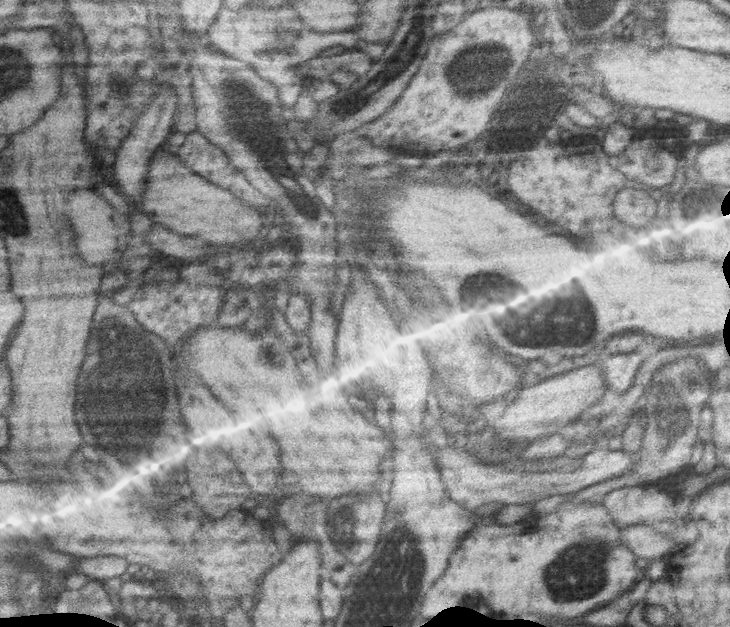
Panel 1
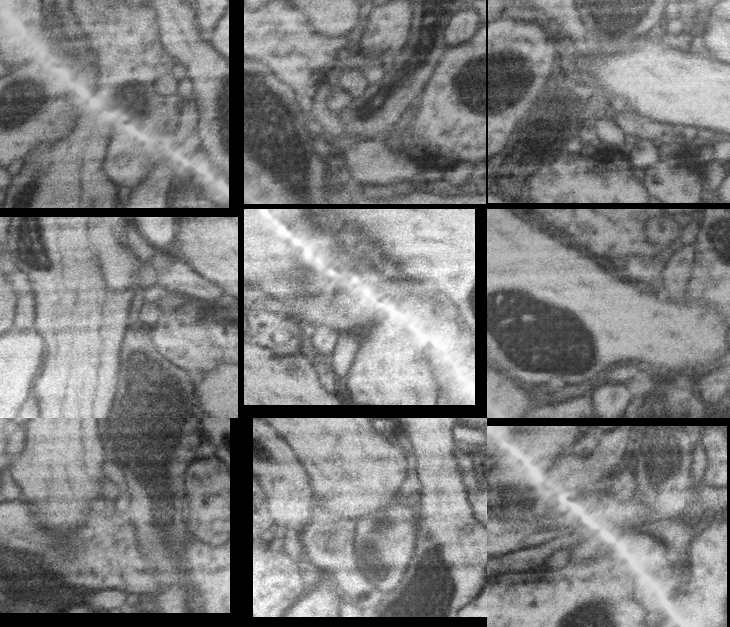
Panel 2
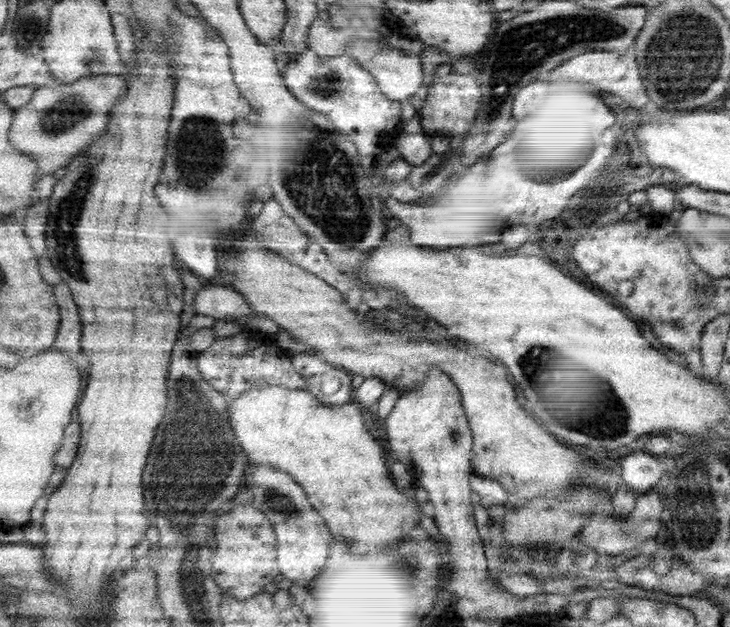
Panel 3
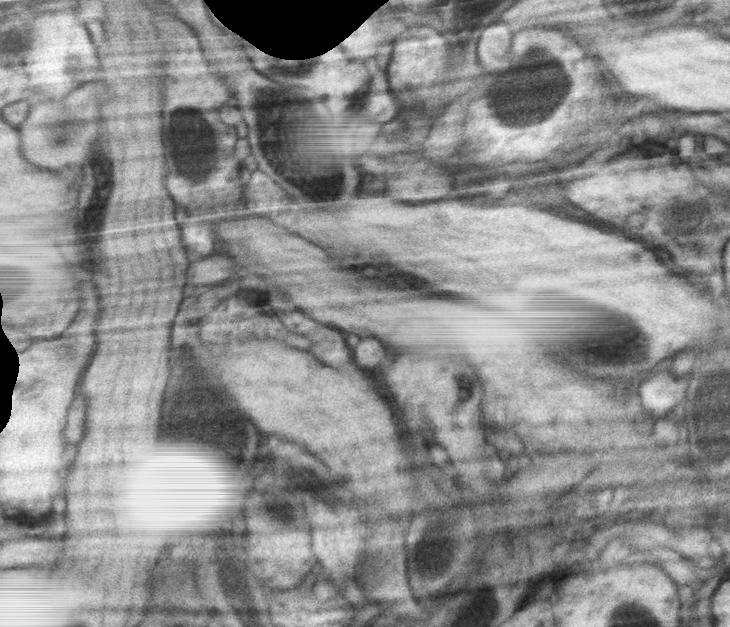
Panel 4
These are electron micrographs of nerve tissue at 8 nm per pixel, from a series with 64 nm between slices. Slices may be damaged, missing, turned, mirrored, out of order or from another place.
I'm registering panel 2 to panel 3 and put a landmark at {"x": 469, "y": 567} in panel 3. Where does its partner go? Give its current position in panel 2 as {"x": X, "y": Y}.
{"x": 453, "y": 515}

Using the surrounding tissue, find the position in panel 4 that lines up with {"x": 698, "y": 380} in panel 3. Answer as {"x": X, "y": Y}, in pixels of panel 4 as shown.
{"x": 722, "y": 297}

